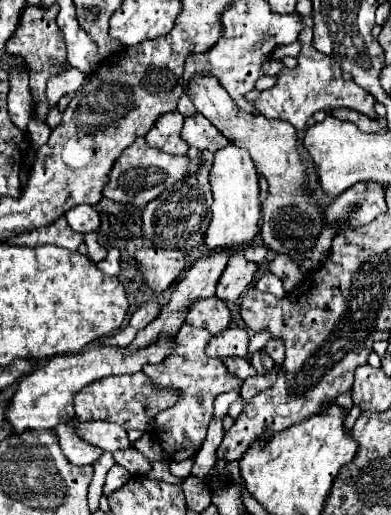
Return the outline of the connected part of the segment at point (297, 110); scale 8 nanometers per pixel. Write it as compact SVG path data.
M304 27L298 40L301 43L301 52L299 52L299 64L293 70L281 70L277 74L277 82L273 88L263 90L259 98L255 100L255 110L267 118L279 118L291 122L297 130L303 130L303 124L313 116L317 110L333 110L339 106L357 110L361 114L367 114L369 118L375 118L375 96L371 96L367 90L359 88L353 80L345 82L341 76L341 68L331 56L323 56L321 52L315 52L311 48L312 40L308 38L310 27Z

